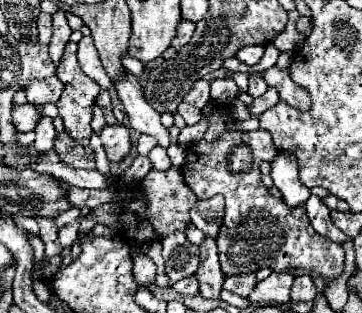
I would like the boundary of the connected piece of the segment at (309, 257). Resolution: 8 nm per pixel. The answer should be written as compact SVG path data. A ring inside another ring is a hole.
M213 105L209 115L203 113L203 119L207 121L207 131L203 139L199 139L187 149L187 157L185 163L181 165L181 173L187 187L199 199L209 199L217 193L225 197L223 225L217 235L221 271L225 275L243 275L243 273L257 273L263 267L283 273L289 273L293 269L303 269L321 275L325 285L337 279L345 269L343 245L329 241L327 237L321 237L309 225L305 205L299 205L295 211L287 207L285 201L271 197L267 187L263 187L261 183L259 165L263 161L271 163L273 157L279 153L269 133L237 131L239 121L233 117L233 113L227 107L219 107L219 105ZM237 143L247 143L251 147L255 173L233 175L227 171L227 155L231 147Z

